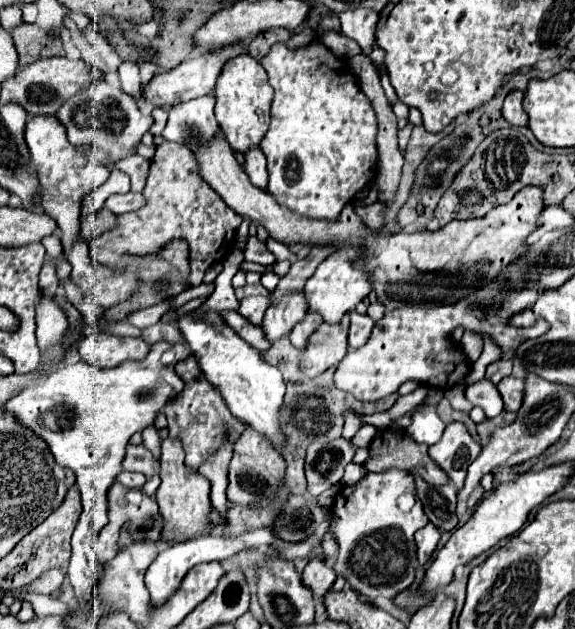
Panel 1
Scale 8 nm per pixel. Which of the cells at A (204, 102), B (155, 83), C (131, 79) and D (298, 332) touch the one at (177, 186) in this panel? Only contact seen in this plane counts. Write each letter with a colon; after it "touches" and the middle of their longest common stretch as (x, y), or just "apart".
A: touches (176, 141)
B: apart
C: apart
D: apart

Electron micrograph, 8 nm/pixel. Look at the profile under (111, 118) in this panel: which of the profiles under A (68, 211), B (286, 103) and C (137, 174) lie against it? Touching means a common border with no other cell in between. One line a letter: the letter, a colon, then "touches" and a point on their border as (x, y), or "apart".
A: touches (65, 130)
B: apart
C: touches (124, 158)

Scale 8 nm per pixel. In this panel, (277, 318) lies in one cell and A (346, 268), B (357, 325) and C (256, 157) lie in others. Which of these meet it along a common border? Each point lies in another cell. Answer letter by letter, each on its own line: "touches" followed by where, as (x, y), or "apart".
A: touches (305, 300)
B: apart
C: apart

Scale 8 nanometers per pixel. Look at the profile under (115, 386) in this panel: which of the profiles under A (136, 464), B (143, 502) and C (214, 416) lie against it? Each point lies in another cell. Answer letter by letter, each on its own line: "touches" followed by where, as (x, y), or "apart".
A: touches (124, 456)
B: touches (107, 492)
C: touches (181, 380)

